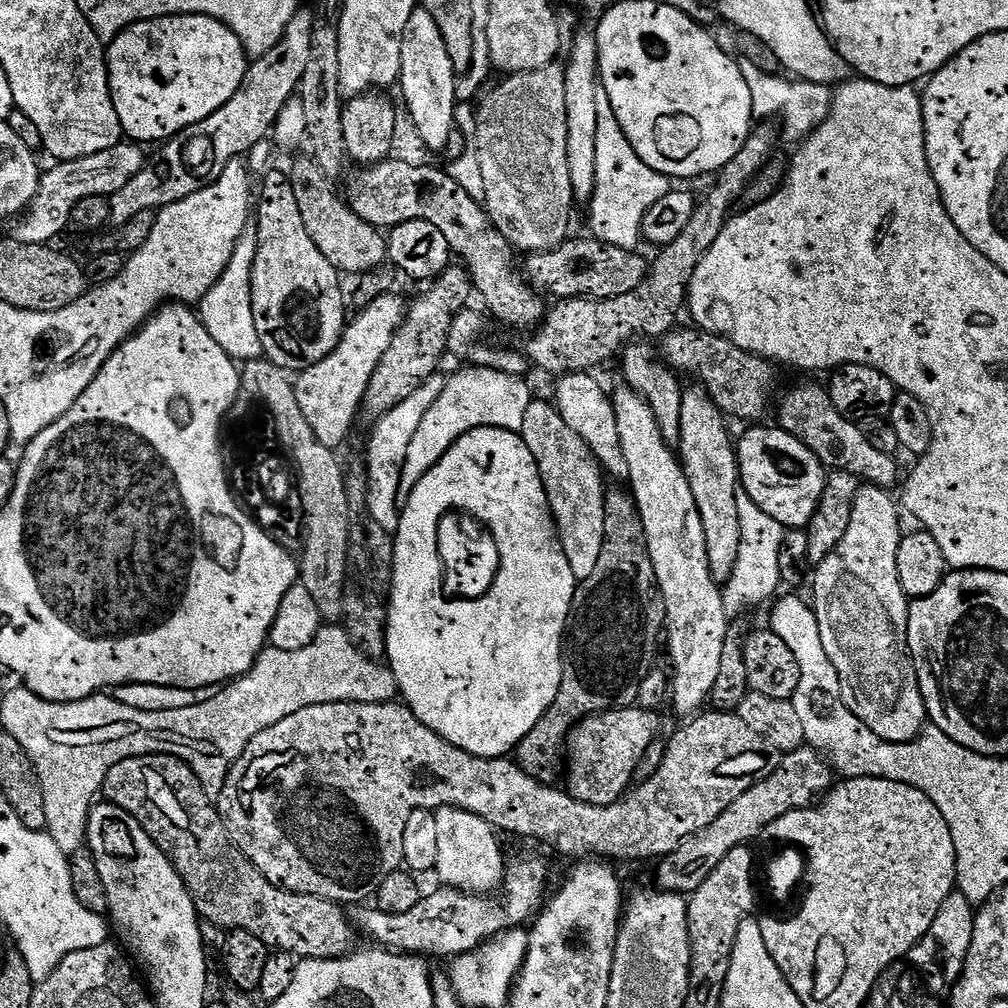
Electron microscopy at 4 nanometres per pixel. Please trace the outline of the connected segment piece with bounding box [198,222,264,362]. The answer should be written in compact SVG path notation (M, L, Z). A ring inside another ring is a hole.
M249 222L235 244L234 254L222 278L211 287L198 305L198 315L207 333L237 362L259 360L264 356L253 312L252 274L257 248L257 228L255 223Z

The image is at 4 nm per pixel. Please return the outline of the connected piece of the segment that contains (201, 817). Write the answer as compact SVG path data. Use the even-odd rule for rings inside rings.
M135 756L126 758L110 770L102 789L107 803L126 810L150 834L150 838L168 855L174 870L182 878L196 911L205 921L217 924L223 930L246 930L255 934L268 944L269 949L277 952L291 952L297 958L306 960L336 960L339 956L353 951L357 929L343 907L334 900L288 892L274 886L249 862L246 854L228 836L226 826L220 817L220 809L202 790L202 782L188 764L183 764L173 756Z

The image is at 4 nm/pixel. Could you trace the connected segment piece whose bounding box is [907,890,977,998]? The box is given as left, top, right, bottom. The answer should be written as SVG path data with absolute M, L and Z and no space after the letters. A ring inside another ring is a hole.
M953 890L942 902L937 917L930 926L928 933L908 951L907 959L912 960L911 967L921 977L928 979L926 988L931 995L940 998L951 993L952 989L960 983L960 975L964 972L966 958L970 954L970 946L974 942L974 922L977 909L958 890Z

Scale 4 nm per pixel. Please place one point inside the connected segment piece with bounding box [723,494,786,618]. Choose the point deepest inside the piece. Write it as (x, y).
(756, 576)

